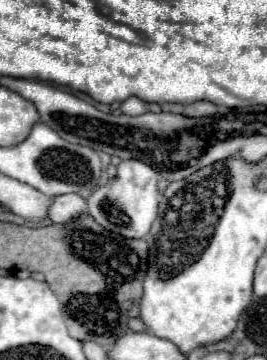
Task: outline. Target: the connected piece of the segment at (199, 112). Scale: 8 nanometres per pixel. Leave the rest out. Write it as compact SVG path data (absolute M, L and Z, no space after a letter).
M194 102L194 104L188 104L184 106L184 116L214 116L214 112L218 112L218 106L216 104L210 104L210 102Z

